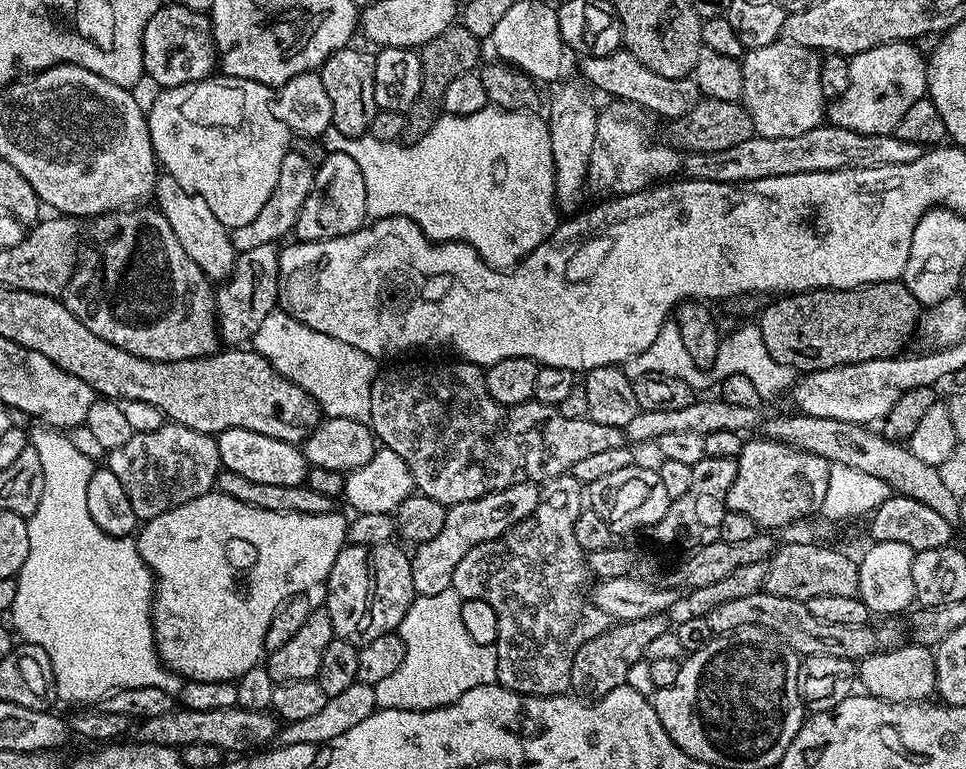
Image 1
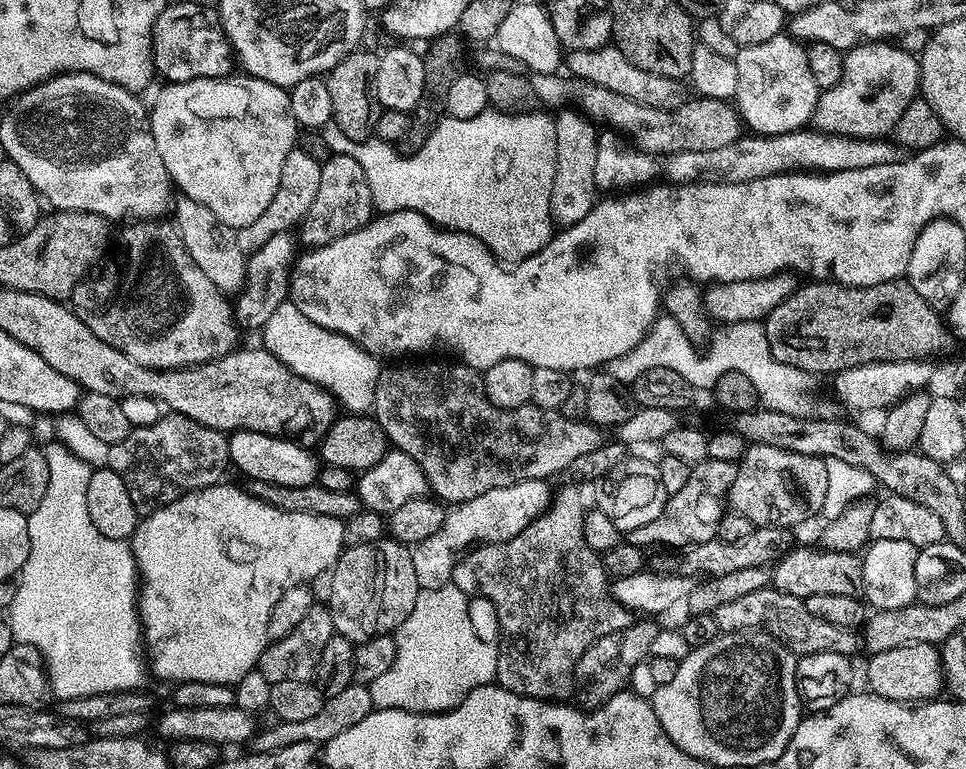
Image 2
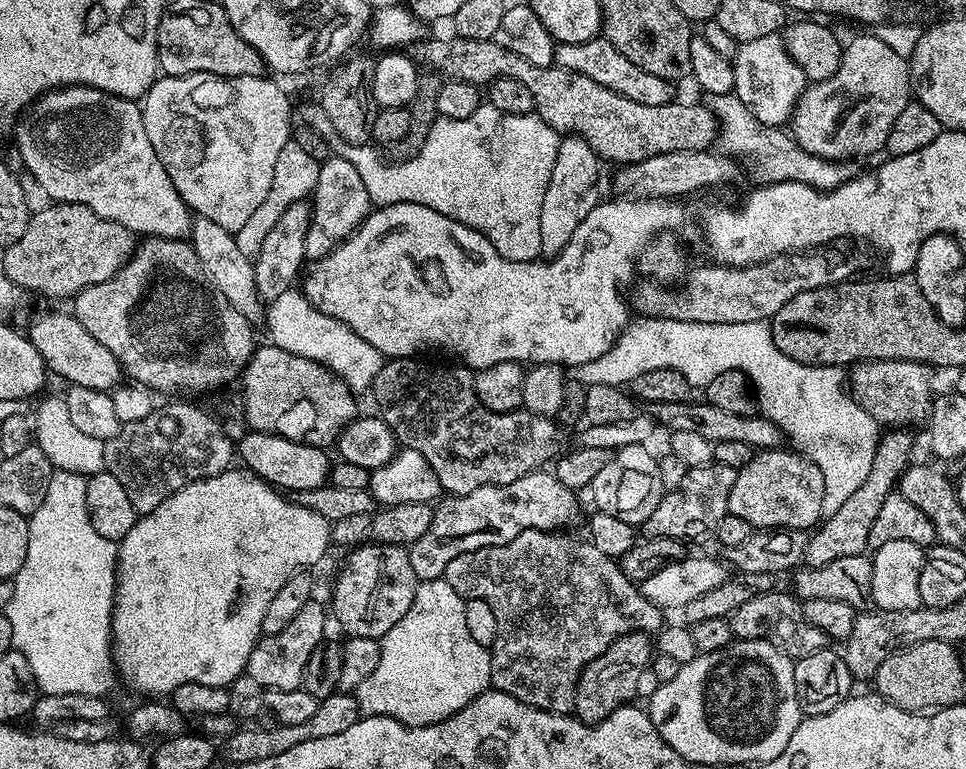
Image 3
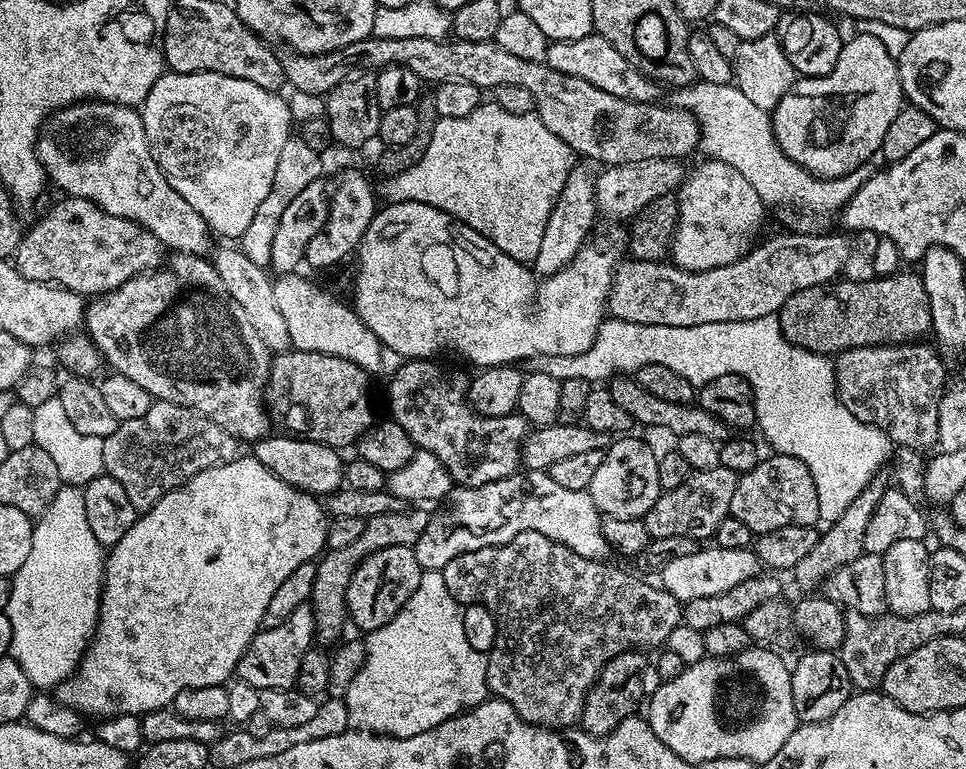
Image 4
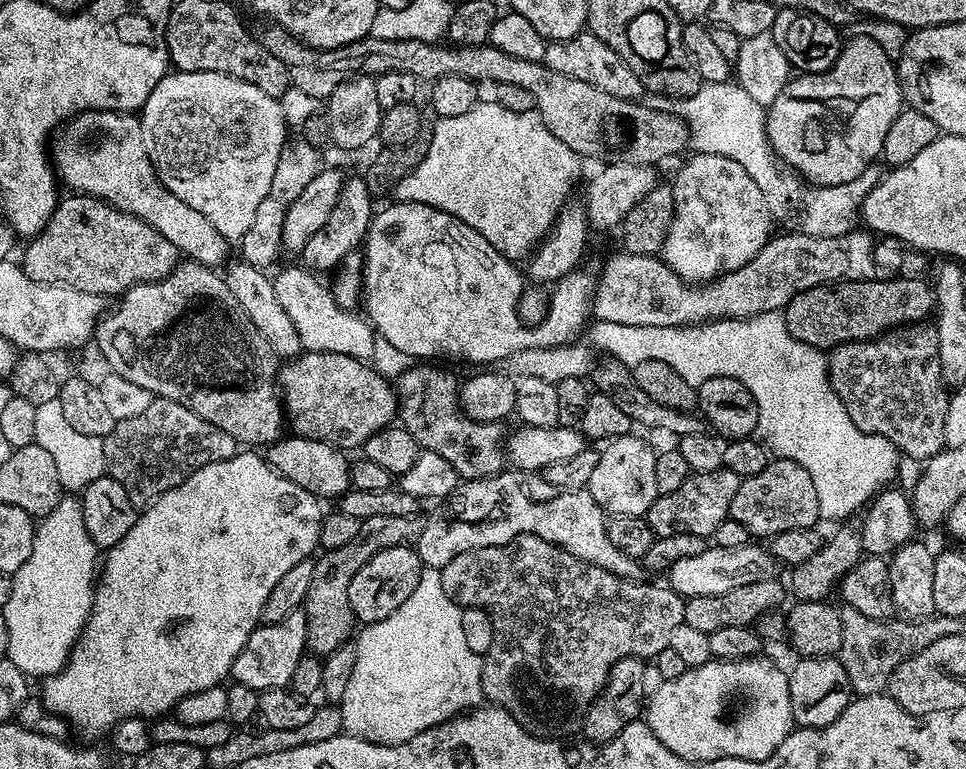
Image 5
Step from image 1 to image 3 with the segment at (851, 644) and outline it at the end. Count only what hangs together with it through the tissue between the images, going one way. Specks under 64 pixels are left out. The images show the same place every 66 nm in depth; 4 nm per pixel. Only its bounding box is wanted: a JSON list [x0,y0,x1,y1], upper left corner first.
[728,590,830,660]

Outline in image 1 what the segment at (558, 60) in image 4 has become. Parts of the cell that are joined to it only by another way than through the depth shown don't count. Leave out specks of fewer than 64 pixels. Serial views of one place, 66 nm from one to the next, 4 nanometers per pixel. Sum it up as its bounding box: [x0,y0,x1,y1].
[580,50,701,121]

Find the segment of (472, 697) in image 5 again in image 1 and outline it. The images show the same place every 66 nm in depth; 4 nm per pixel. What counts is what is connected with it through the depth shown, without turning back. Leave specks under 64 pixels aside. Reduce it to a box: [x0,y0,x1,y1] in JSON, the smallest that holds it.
[374,587,496,712]

